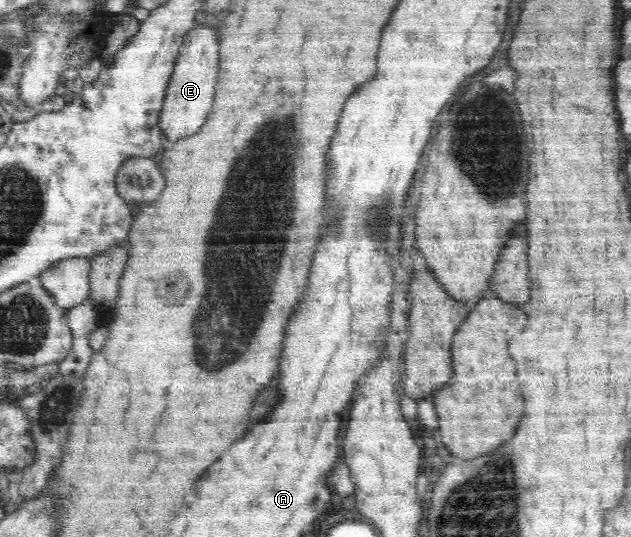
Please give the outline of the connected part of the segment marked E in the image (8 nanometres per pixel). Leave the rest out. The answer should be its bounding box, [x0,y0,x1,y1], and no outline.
[160,26,218,141]

